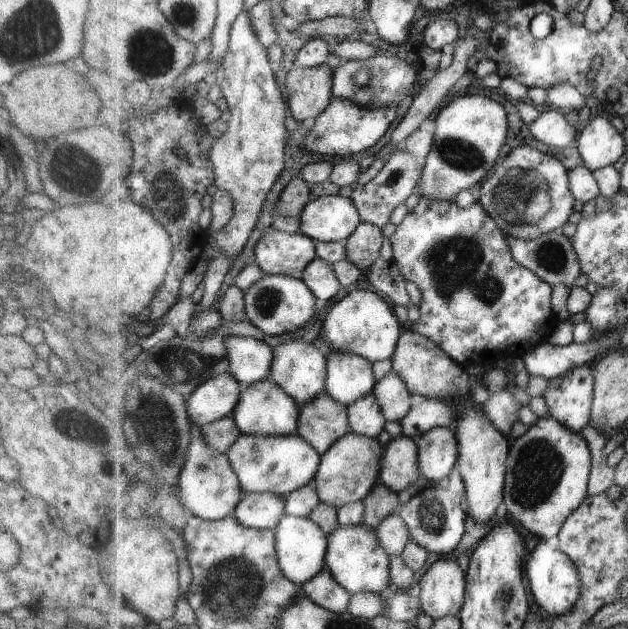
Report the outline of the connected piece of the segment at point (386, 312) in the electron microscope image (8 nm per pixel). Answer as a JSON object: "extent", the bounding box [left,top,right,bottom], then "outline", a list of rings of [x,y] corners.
{"extent":[314,288,404,363],"outline":[[[369,288],[353,290],[336,302],[328,311],[322,331],[314,334],[317,343],[327,352],[344,351],[367,358],[371,363],[392,359],[404,325],[395,317],[391,305]]]}

